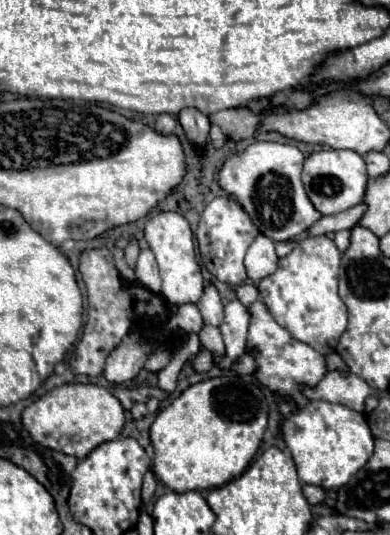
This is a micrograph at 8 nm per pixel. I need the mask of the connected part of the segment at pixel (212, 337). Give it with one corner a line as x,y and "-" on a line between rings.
203,326
201,332
199,332
199,340
201,340
203,348
211,350
211,352
217,356
215,362
219,362
221,356
223,356
223,352
225,352
225,348
223,348
223,338
221,338
219,328
217,328
217,326

